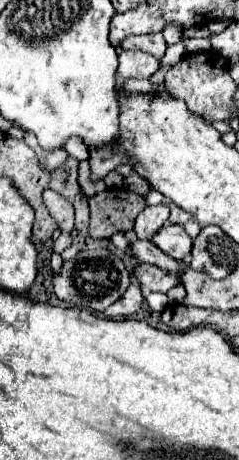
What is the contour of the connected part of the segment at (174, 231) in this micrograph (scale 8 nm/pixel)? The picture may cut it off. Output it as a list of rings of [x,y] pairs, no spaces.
[[[165,225],[153,235],[151,241],[155,245],[159,245],[159,249],[165,255],[169,255],[169,257],[173,257],[177,261],[181,261],[187,253],[191,253],[191,245],[193,245],[193,241],[185,233],[183,225]]]

